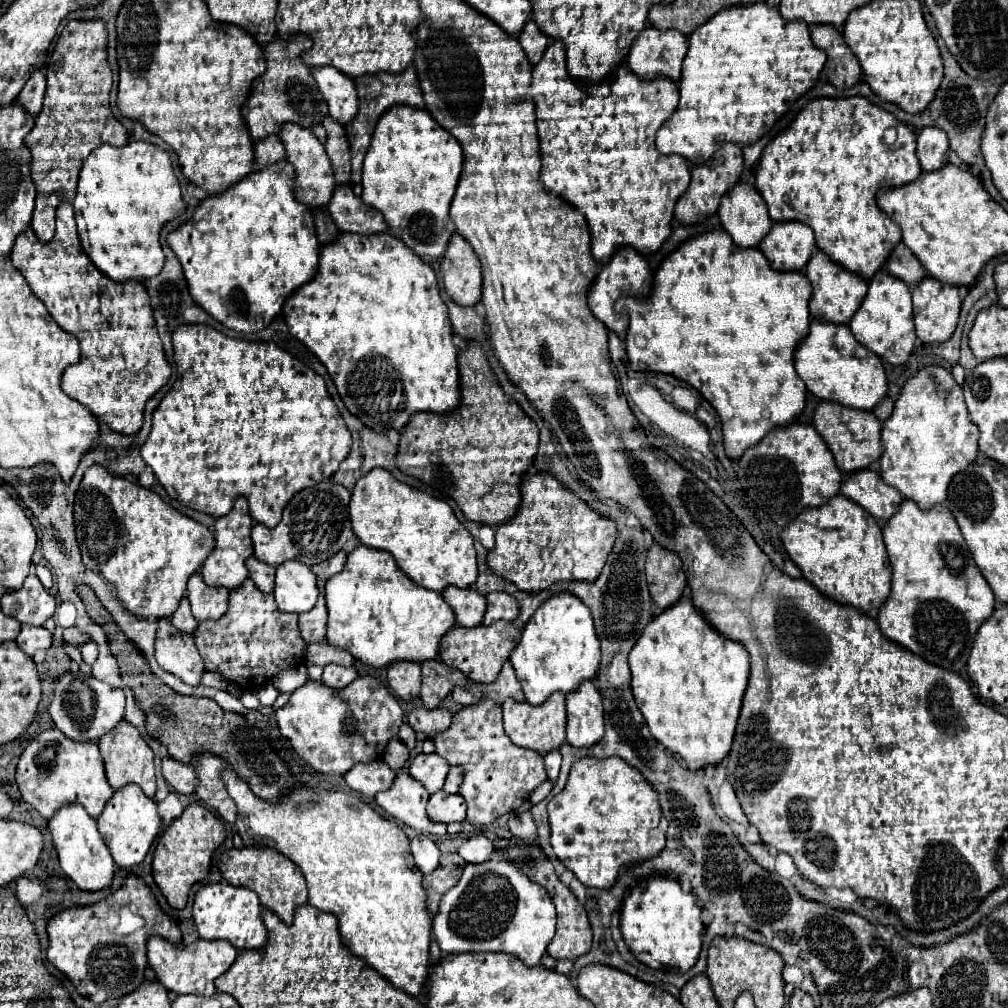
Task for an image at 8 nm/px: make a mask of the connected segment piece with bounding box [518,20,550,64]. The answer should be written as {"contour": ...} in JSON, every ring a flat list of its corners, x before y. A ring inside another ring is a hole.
{"contour":[[528,20,526,26,522,28,522,32,518,34,520,46,524,48,528,60,532,64,536,64,542,58,542,52,546,50,546,46,550,44,550,38,538,30,538,26,534,24,534,20]]}

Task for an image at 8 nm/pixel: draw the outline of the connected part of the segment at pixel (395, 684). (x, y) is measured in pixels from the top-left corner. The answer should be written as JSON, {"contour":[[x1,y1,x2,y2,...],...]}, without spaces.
{"contour":[[402,660,388,666,388,684,396,696,412,700,420,692,420,664]]}

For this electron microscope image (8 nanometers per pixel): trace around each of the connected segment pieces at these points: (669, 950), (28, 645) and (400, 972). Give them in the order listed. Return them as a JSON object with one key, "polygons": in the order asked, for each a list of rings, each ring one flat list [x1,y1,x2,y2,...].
{"polygons":[[[654,872,646,878,642,888,630,888,626,892,620,912,620,932,630,952,642,964,686,972,696,962,702,948,704,924,700,912,702,908,692,892,684,892,678,880]],[[22,624,22,630,16,638,16,644,28,656,34,656,38,650,48,650,52,644,52,634,44,626]],[[228,772,222,776,224,782,226,782,226,788,230,792,230,796,234,798,236,806,238,806,238,816,240,820,236,822,236,828,238,828,238,834,242,836,244,844,246,846,252,846,252,844,258,844,258,846,270,846,270,848,276,848,278,852,282,852,284,856,288,856,304,874,306,878,306,886,308,886,308,904,312,904,314,908,318,910,324,910,324,912,332,912,336,914,338,922,340,922,340,934,344,938,344,942,348,944,348,948,352,948,352,952,356,956,362,956,364,960,368,960,368,964,378,972,382,974,386,980,392,982,394,988,400,988,402,992,410,994,410,996,418,996,422,992,422,986,424,982,428,980,430,976,430,944,432,944,432,916,426,908,426,890,422,886,422,880,424,880,424,874,418,872,416,864,414,864,414,856,410,852,410,840,408,836,402,832,402,828,398,828,392,820,386,820,382,818,378,812,374,812,366,802,362,802,358,796,352,796,352,794,344,794,344,792,304,792,300,788,311,788,305,784,301,784,298,790,290,792,284,800,280,802,264,802,260,800,258,796,254,796,254,792,250,790,250,786,238,778,234,772]]]}

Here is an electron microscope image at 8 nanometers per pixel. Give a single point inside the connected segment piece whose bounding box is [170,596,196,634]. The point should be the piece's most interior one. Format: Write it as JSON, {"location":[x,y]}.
{"location":[182,619]}

